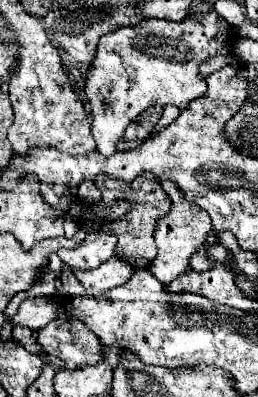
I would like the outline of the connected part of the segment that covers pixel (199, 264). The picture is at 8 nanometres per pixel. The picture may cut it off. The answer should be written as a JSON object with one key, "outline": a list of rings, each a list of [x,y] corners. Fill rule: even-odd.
{"outline":[[[202,247],[194,257],[192,257],[192,269],[196,269],[196,271],[208,271],[208,269],[212,269],[214,265],[212,265],[212,261],[206,257],[206,247]]]}

